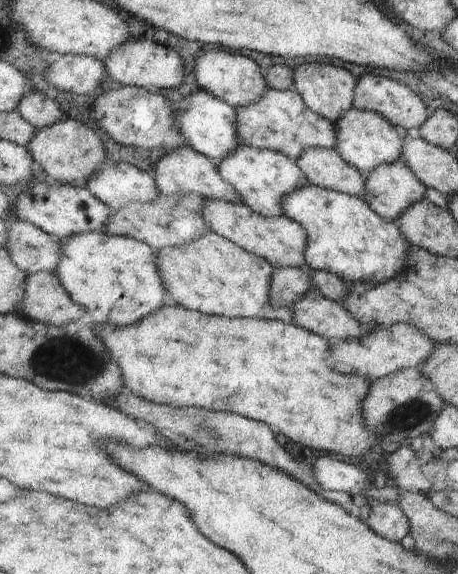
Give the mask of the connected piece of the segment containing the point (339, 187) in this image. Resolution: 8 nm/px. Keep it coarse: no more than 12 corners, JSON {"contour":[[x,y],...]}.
{"contour":[[333,148],[292,160],[309,184],[362,197],[364,174]]}

